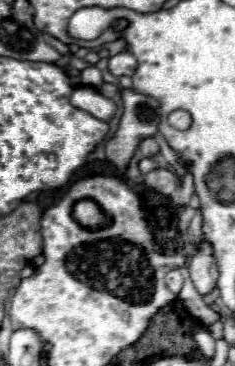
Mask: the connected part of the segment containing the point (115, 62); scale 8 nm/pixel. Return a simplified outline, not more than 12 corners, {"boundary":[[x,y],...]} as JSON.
{"boundary":[[131,52],[109,58],[113,76],[133,76],[137,60]]}

